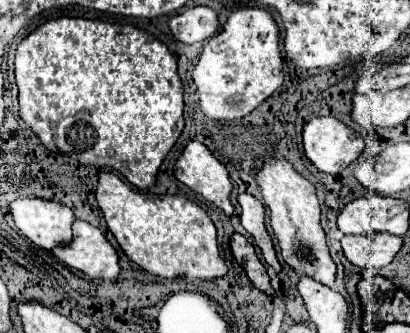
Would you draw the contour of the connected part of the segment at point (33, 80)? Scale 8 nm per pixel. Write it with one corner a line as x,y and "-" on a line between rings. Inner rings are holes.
60,17
46,21
40,25
36,31
32,31
28,37
24,37
16,49
16,83
18,83
18,99
20,99
20,117
22,121
36,133
36,137
42,141
42,145
50,149
58,149
64,155
70,155
76,159
80,165
92,165
92,167
106,167
106,169
116,169
122,173
134,187
138,189
148,189
156,183
156,173
180,137
184,129
184,89
178,71
176,71
176,57
168,51
164,43
160,43
156,37
150,33
136,29
132,25
118,25
118,23
106,23
98,19
80,19
80,17

